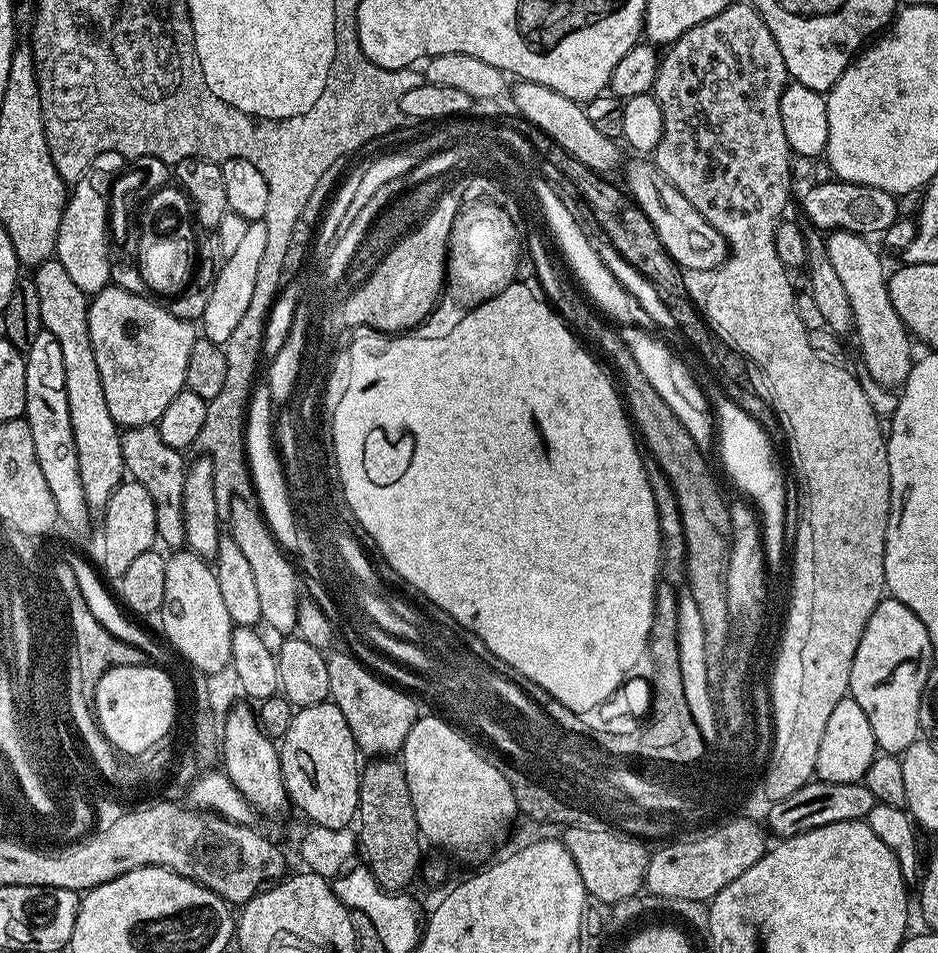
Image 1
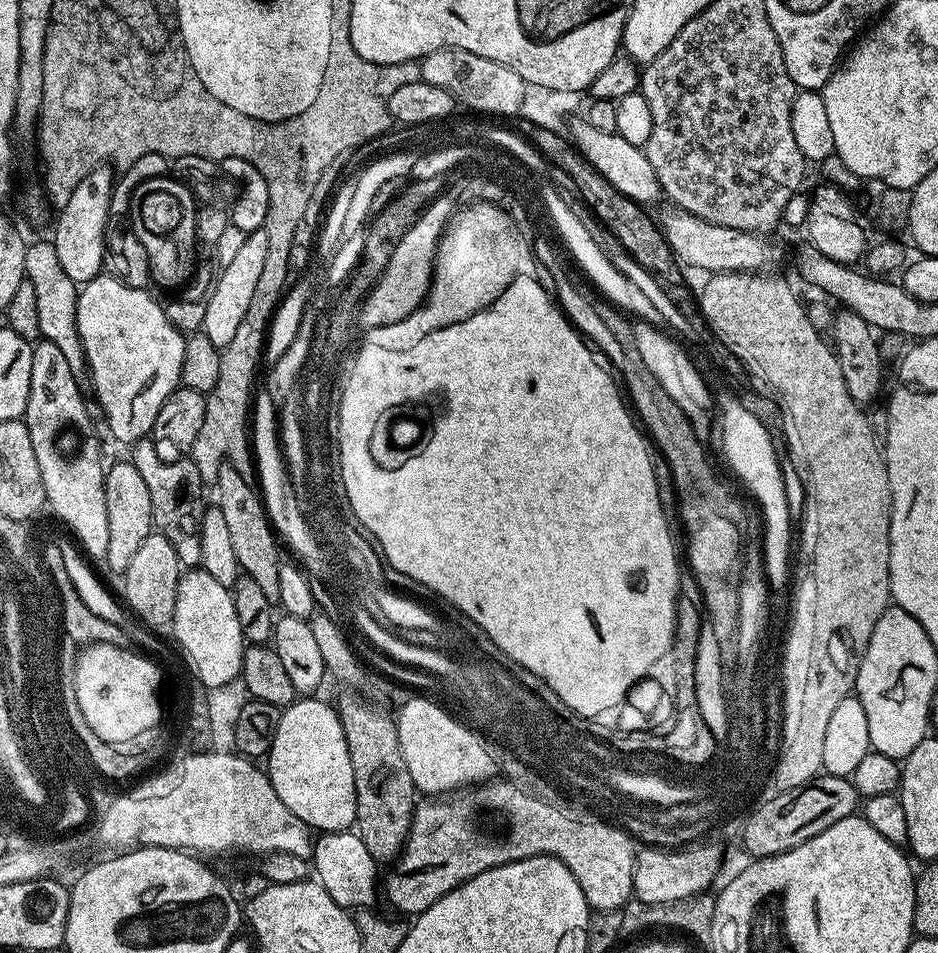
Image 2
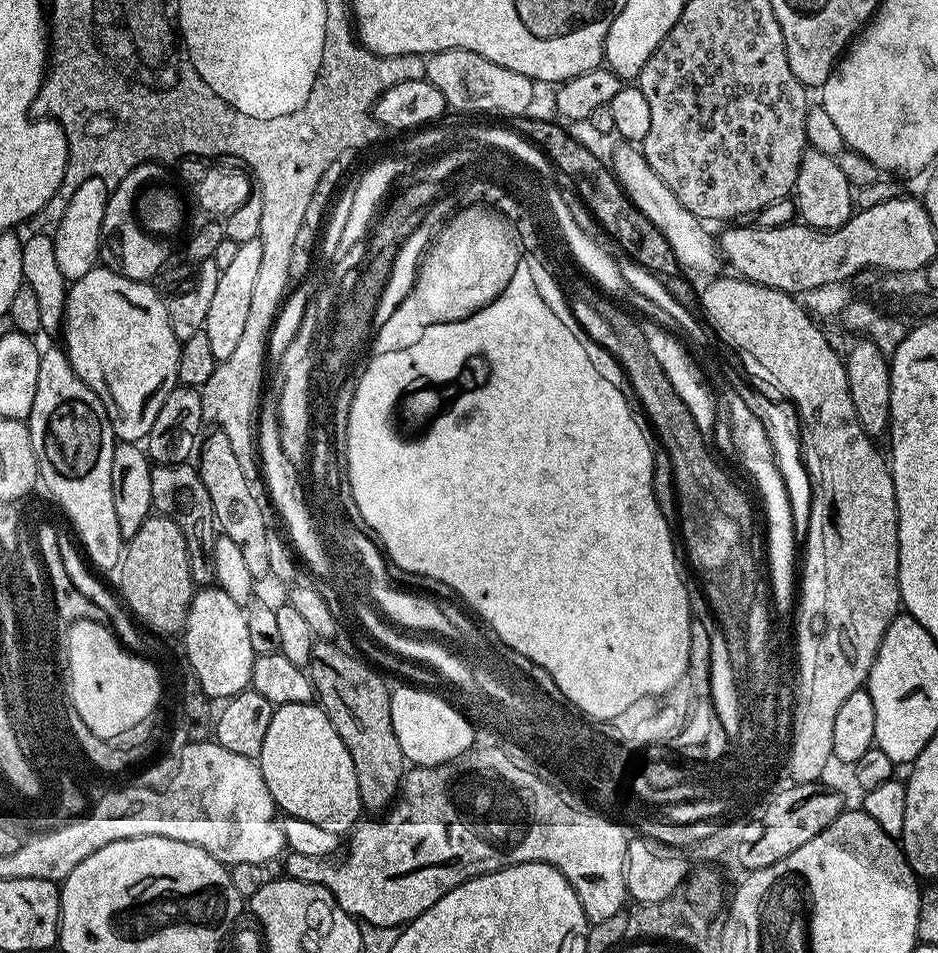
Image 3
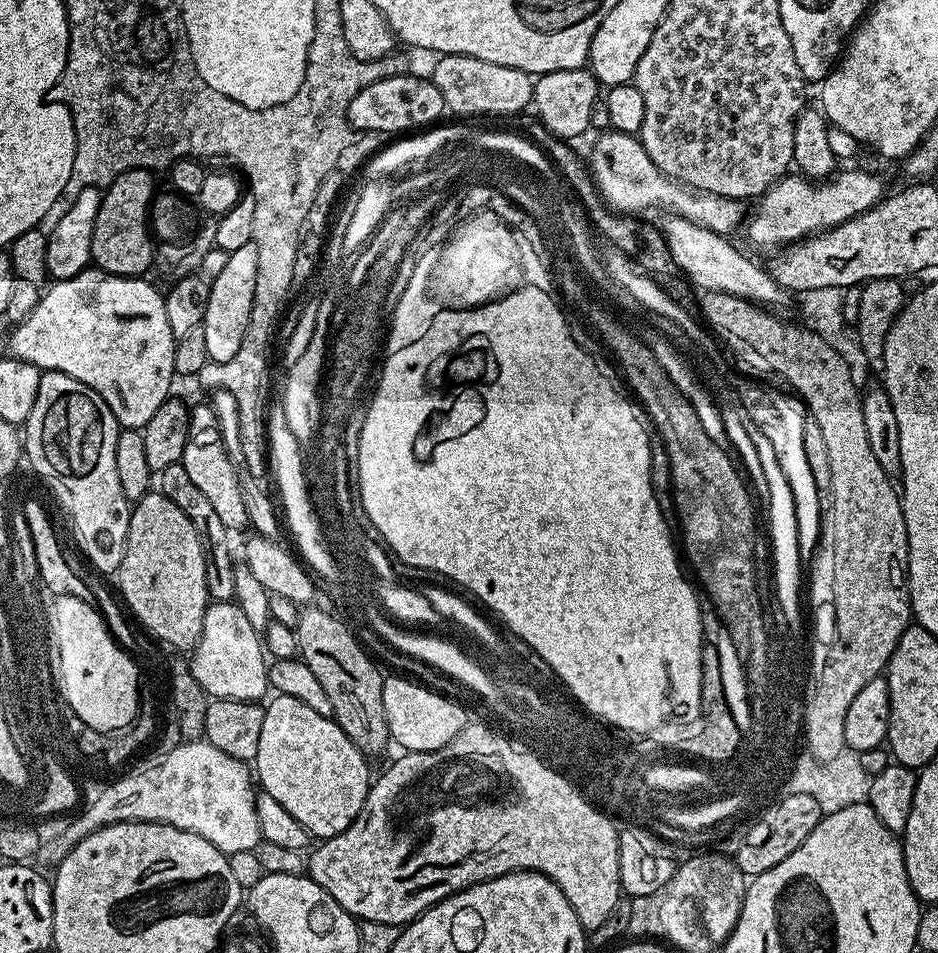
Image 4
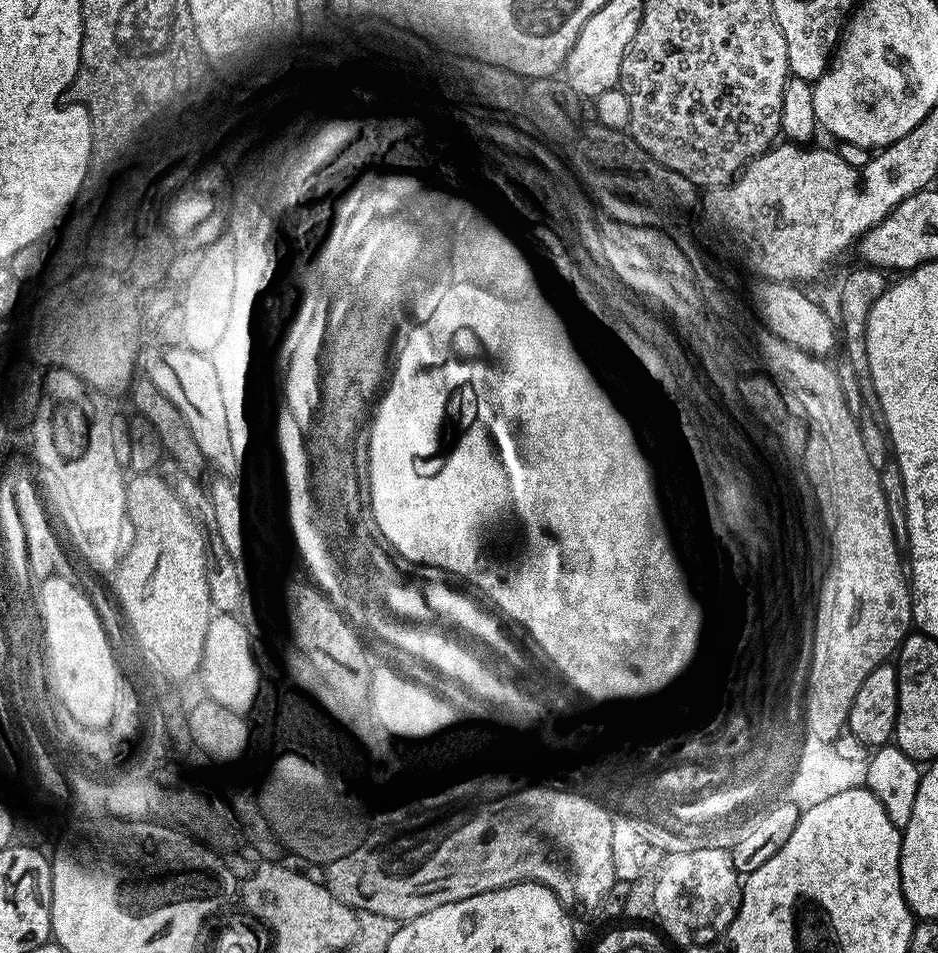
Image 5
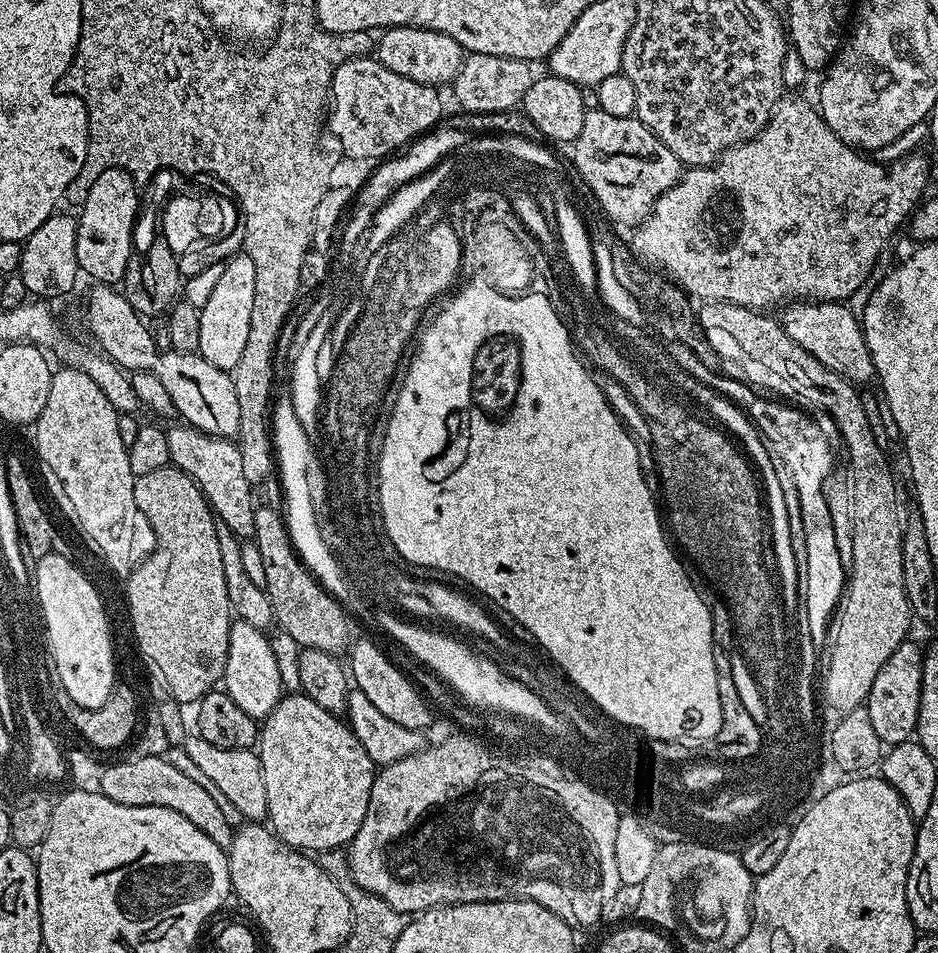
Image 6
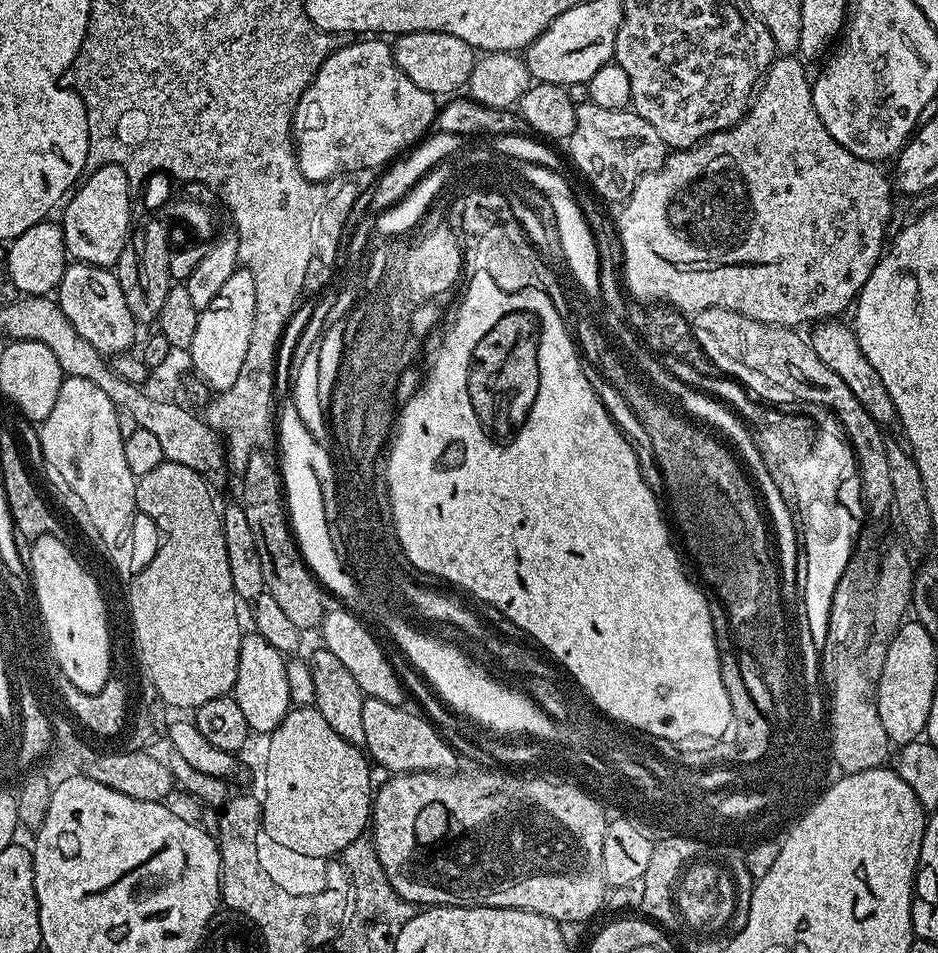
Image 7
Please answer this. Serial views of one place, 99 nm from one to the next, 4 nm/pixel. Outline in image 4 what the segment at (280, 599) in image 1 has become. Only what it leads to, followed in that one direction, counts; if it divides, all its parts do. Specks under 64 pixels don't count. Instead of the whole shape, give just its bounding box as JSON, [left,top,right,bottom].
[182,402,249,530]

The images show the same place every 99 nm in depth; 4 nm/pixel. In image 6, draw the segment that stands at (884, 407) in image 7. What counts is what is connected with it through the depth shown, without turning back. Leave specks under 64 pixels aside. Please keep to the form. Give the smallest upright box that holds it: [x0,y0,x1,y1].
[778,300,876,386]

